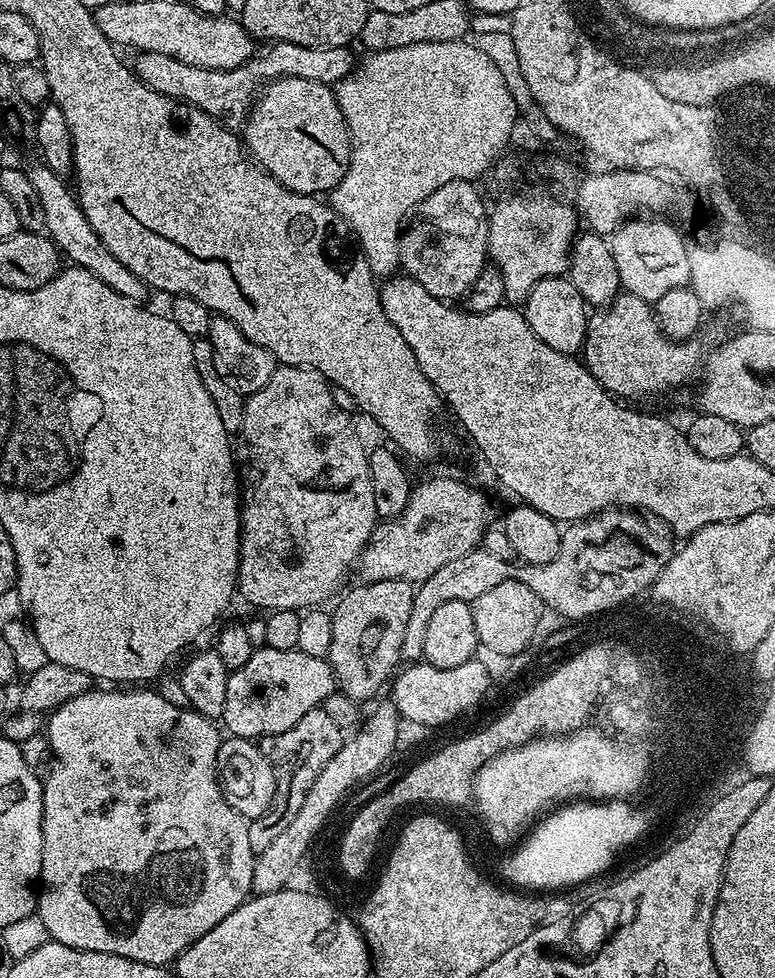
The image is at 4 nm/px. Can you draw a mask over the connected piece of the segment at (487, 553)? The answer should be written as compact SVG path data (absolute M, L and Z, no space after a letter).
M479 548L462 558L448 562L441 570L436 570L430 578L421 581L416 588L415 600L412 603L410 622L406 628L406 638L403 640L402 658L410 664L419 663L424 657L426 628L433 618L434 612L444 602L466 601L473 603L476 599L509 579L508 564L503 555L488 548Z

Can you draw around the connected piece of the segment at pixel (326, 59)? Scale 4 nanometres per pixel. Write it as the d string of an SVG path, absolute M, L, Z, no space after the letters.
M276 42L269 48L272 49L268 56L257 55L242 66L230 70L206 70L202 66L186 66L186 62L178 62L178 58L169 58L167 54L142 52L135 57L137 60L134 71L147 88L154 89L158 94L201 108L207 116L229 116L236 120L239 116L244 118L251 113L258 93L273 80L293 76L335 86L342 77L349 76L354 67L351 47L311 48Z

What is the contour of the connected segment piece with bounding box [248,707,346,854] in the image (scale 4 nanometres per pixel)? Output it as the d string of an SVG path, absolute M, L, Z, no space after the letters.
M323 707L310 710L290 730L280 733L275 737L272 750L270 749L270 759L276 765L276 799L266 815L253 819L248 825L250 830L250 846L253 853L259 854L270 846L274 838L285 828L290 826L290 822L297 817L306 801L307 792L322 772L334 754L338 754L340 747L346 741L345 733L338 722L330 718L330 714L324 712Z

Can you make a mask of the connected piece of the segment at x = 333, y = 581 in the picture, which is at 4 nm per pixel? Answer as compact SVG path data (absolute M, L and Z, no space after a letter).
M280 364L270 374L270 382L266 386L253 391L244 402L244 425L241 426L238 439L238 480L242 485L240 502L240 574L238 577L238 592L242 597L252 600L256 608L275 610L290 608L307 610L313 606L323 605L323 600L331 601L341 591L340 583L348 571L353 571L354 565L360 559L360 551L368 545L372 532L376 529L378 517L374 486L368 465L369 449L364 448L356 428L352 425L353 417L344 412L334 402L333 385L318 370L305 368L298 364Z

